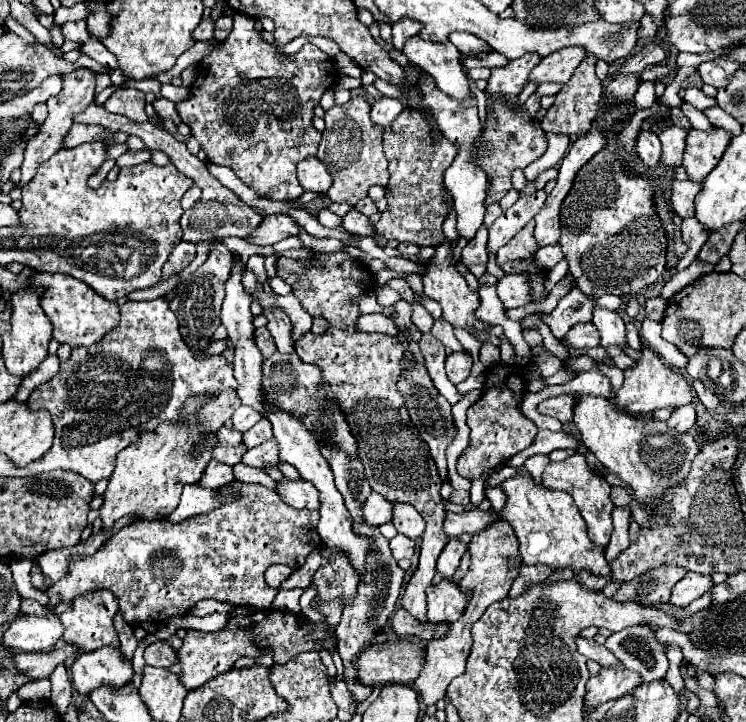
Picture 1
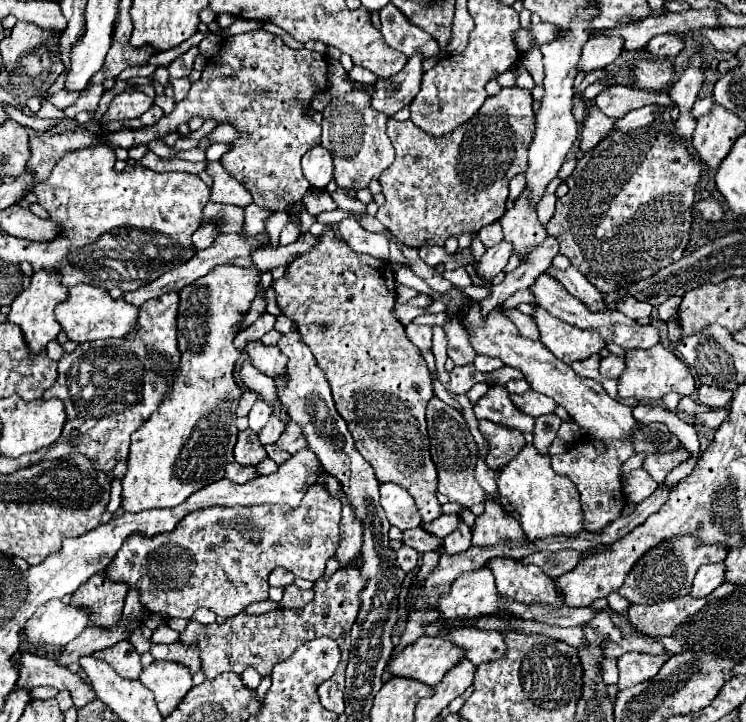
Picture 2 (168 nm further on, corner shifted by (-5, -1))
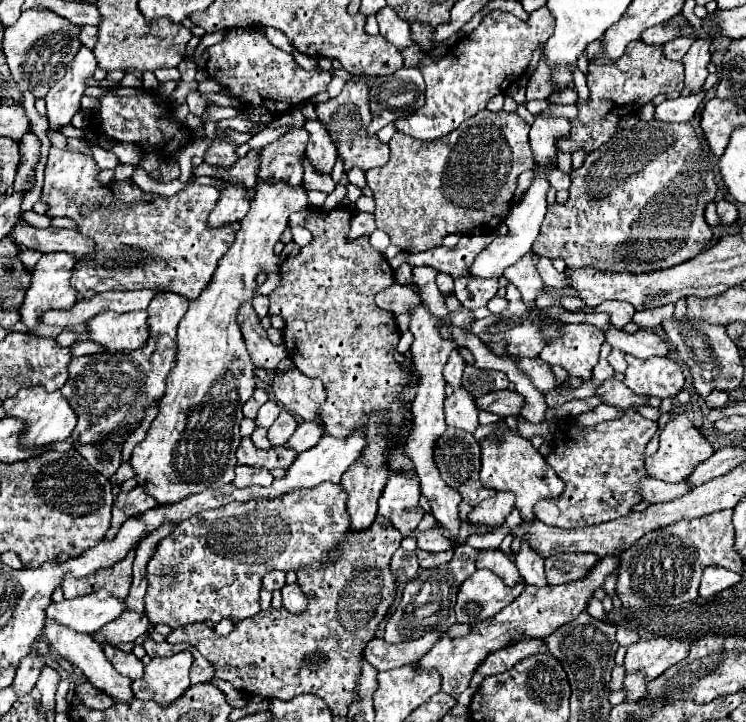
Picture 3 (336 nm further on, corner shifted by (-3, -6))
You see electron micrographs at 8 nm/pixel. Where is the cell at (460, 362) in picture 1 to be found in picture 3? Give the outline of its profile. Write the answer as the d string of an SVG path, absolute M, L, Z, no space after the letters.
M464 388L454 390L454 394L444 400L444 414L448 426L468 430L470 434L474 434L478 428L478 410L474 406L474 398Z

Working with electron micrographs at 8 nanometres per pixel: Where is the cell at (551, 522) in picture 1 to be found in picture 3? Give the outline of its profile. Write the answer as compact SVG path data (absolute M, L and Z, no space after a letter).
M498 428L480 440L480 456L482 456L482 470L480 480L486 488L494 490L508 490L516 496L516 508L522 514L522 520L534 520L534 504L542 498L560 496L564 490L564 482L556 476L556 472L546 464L544 456L536 452L530 440L522 438L512 428Z

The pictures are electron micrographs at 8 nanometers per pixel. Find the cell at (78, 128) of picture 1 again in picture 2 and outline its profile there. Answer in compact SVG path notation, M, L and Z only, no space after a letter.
M262 29L230 35L224 39L220 51L208 59L202 77L192 83L188 95L176 103L170 115L164 115L152 127L120 131L100 129L96 133L90 133L88 129L74 129L66 133L40 131L30 137L32 157L26 169L36 175L34 183L40 183L66 153L92 145L122 149L148 145L150 141L164 139L168 133L178 131L178 125L188 123L194 117L202 117L202 121L214 119L218 125L230 123L238 131L238 139L228 143L230 149L222 155L220 163L250 191L254 203L264 209L286 211L300 203L310 189L310 183L302 175L300 159L306 151L320 145L320 125L308 117L308 107L312 97L326 89L328 61L324 53L290 49L284 45L282 37Z

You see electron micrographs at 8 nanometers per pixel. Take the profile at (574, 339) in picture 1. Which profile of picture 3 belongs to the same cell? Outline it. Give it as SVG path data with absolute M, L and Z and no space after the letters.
M614 326L606 332L606 342L612 348L618 348L626 354L632 354L636 358L650 358L650 356L668 356L670 344L666 344L658 334L638 330L636 334L626 334L624 330L616 330Z

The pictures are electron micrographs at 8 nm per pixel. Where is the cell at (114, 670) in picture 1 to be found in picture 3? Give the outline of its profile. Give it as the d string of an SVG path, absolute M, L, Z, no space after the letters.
M104 646L104 654L112 662L112 666L120 674L128 676L130 680L138 680L138 678L144 676L144 666L132 652L124 652L124 650L116 648L116 646Z

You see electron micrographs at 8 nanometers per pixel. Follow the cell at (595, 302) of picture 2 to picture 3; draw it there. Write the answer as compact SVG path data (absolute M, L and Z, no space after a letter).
M538 258L538 274L542 278L542 282L550 288L550 290L566 290L566 274L564 272L556 272L552 266L550 258Z

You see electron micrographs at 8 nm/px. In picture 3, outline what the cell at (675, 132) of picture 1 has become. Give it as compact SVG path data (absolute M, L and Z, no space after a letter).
M708 32L706 36L698 38L692 48L688 50L688 54L682 58L684 62L684 68L686 68L686 78L684 78L684 84L688 90L692 90L694 94L702 90L702 84L708 76L708 62L710 62L710 42L716 34L714 32Z

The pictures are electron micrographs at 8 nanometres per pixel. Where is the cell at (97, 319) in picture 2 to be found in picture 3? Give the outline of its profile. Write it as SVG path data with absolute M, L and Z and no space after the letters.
M100 312L88 322L88 334L94 342L116 350L138 350L148 340L148 314L146 312Z

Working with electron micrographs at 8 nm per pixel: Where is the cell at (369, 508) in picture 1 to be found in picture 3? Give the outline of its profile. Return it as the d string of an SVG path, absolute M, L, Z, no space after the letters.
M392 472L384 488L384 494L378 500L378 514L390 518L396 530L400 530L404 536L410 536L414 534L418 522L424 516L418 498L418 478L402 472Z

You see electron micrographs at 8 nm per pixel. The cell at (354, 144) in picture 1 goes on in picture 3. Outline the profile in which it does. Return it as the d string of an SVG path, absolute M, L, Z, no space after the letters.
M350 78L344 86L344 90L336 96L330 98L324 104L316 106L318 112L318 120L322 120L322 124L326 126L326 130L330 132L338 154L344 158L344 170L348 172L350 168L358 166L360 170L370 170L376 166L384 166L390 158L388 152L388 144L382 144L376 136L366 138L366 126L372 122L372 114L368 110L368 84L364 78Z

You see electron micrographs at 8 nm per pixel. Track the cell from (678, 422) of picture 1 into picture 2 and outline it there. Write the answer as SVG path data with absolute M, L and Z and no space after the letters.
M712 409L708 413L698 413L694 419L696 419L696 427L708 427L708 429L718 429L720 423L728 417L728 409Z

